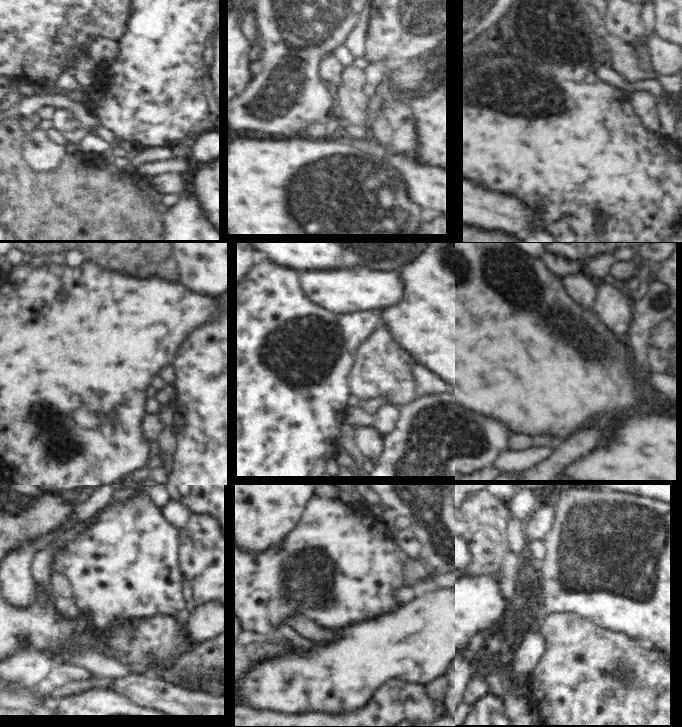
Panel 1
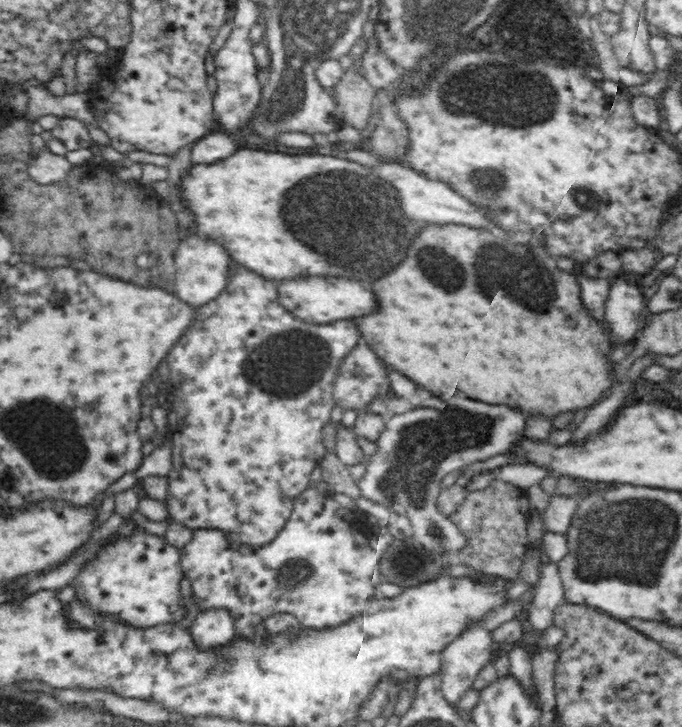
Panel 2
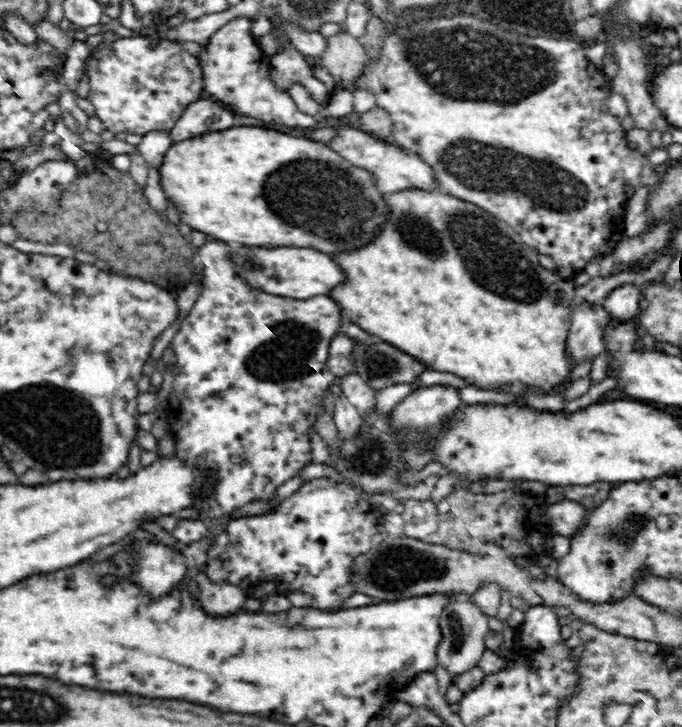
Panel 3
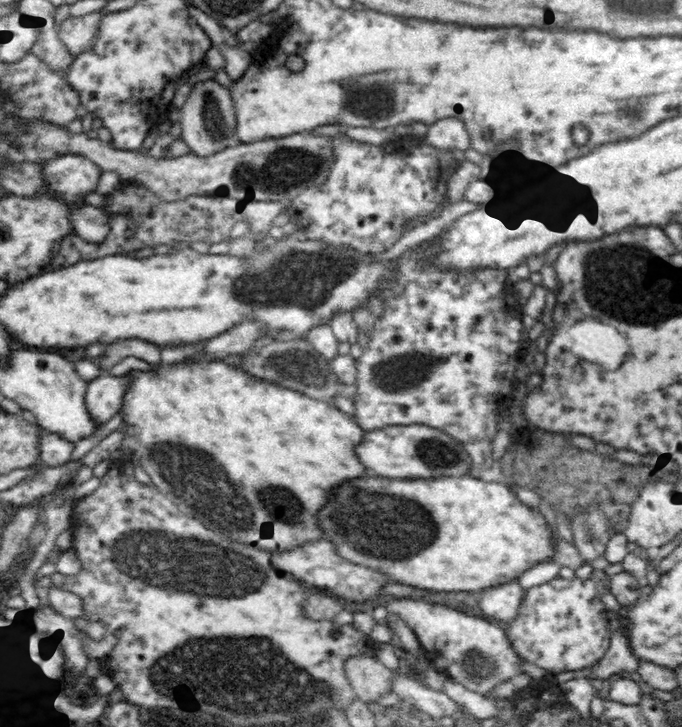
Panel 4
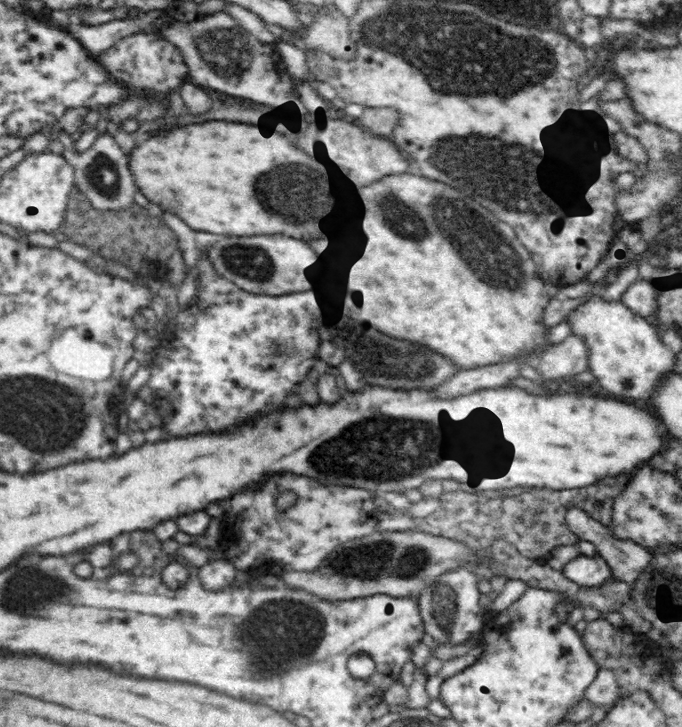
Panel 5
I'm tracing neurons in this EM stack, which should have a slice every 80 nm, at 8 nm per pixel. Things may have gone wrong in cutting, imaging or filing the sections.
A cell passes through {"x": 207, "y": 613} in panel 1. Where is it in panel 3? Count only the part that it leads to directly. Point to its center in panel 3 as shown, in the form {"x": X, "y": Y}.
{"x": 217, "y": 599}

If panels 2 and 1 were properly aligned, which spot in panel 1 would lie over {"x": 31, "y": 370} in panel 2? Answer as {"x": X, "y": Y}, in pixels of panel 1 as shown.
{"x": 33, "y": 362}

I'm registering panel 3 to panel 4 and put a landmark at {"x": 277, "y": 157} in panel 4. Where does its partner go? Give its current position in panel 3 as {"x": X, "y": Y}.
{"x": 392, "y": 580}

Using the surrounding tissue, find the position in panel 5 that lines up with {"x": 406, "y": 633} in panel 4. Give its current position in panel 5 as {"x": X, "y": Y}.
{"x": 299, "y": 89}

